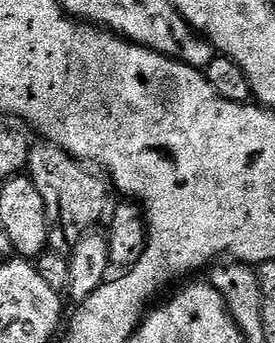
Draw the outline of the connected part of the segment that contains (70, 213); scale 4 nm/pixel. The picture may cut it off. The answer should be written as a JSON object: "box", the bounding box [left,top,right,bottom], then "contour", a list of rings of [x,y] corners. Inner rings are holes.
{"box":[26,141,110,249],"contour":[[[40,141],[37,144],[37,147],[35,144],[28,152],[26,174],[38,189],[38,193],[42,193],[42,201],[46,205],[49,248],[68,249],[81,237],[89,234],[95,228],[92,226],[99,221],[100,214],[104,210],[109,210],[110,183],[103,174],[89,169],[81,160],[75,159],[73,155],[67,155],[60,147],[47,141]]]}

